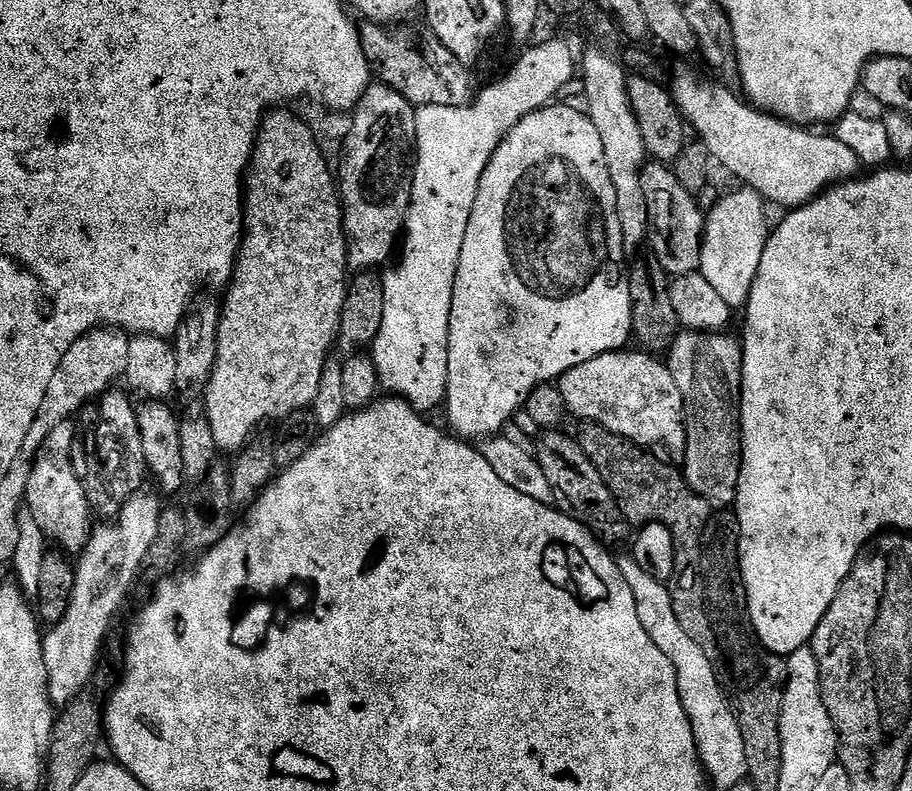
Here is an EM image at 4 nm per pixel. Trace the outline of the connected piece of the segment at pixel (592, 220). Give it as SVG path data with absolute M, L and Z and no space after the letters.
M553 103L546 108L540 108L537 112L531 112L514 130L510 130L504 135L504 141L498 146L498 150L492 156L492 160L486 166L482 174L482 182L478 186L478 198L474 198L474 210L470 214L470 226L466 226L466 238L462 238L462 254L458 262L458 274L454 282L454 298L452 299L452 309L450 310L450 338L448 339L448 395L446 397L446 409L448 408L448 420L452 423L451 431L457 437L463 438L468 442L480 442L485 438L495 437L512 420L512 415L516 411L523 409L528 403L530 394L540 384L551 384L559 381L561 376L565 376L574 366L582 366L582 362L590 362L590 358L598 358L607 352L614 352L625 347L627 340L633 339L632 335L632 299L630 298L630 282L628 281L629 261L624 261L626 249L624 247L624 235L622 226L618 222L618 202L614 194L614 182L610 182L610 170L606 170L606 154L602 150L602 137L598 135L598 130L594 130L594 122L583 111L580 112L576 106L569 106L567 103Z

